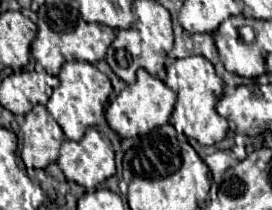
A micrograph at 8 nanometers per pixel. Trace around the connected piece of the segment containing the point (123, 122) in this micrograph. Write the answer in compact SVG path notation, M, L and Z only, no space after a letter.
M145 69L137 71L137 81L133 85L127 85L115 101L111 101L111 105L107 107L107 123L109 127L121 135L121 137L137 137L143 133L149 133L155 127L161 127L169 121L169 115L173 113L175 107L175 99L177 95L173 95L173 91L157 77L149 75Z

